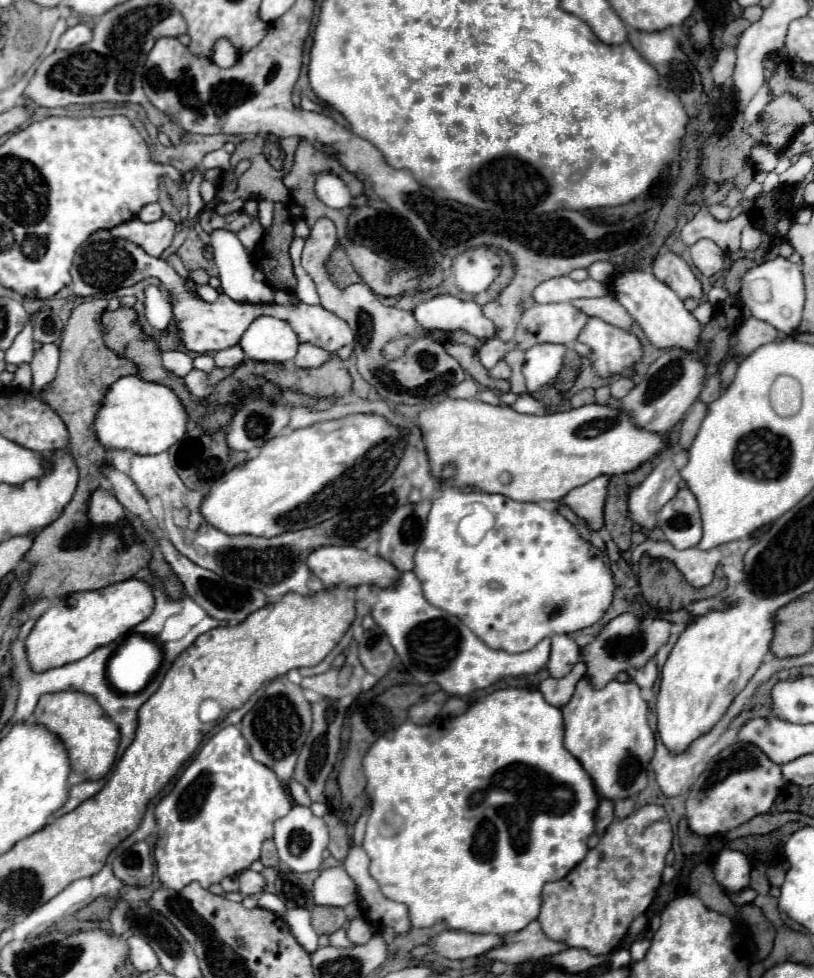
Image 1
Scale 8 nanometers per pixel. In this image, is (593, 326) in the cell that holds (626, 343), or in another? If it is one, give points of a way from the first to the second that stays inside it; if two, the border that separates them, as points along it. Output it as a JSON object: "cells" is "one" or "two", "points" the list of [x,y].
{"cells":"one","points":[[611,329]]}

